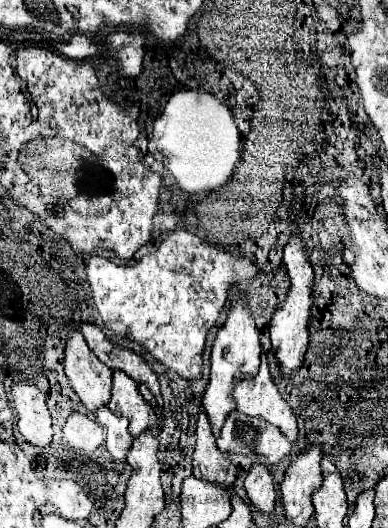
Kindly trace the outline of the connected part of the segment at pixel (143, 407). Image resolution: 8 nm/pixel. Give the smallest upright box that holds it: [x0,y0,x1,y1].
[108,372,158,438]

